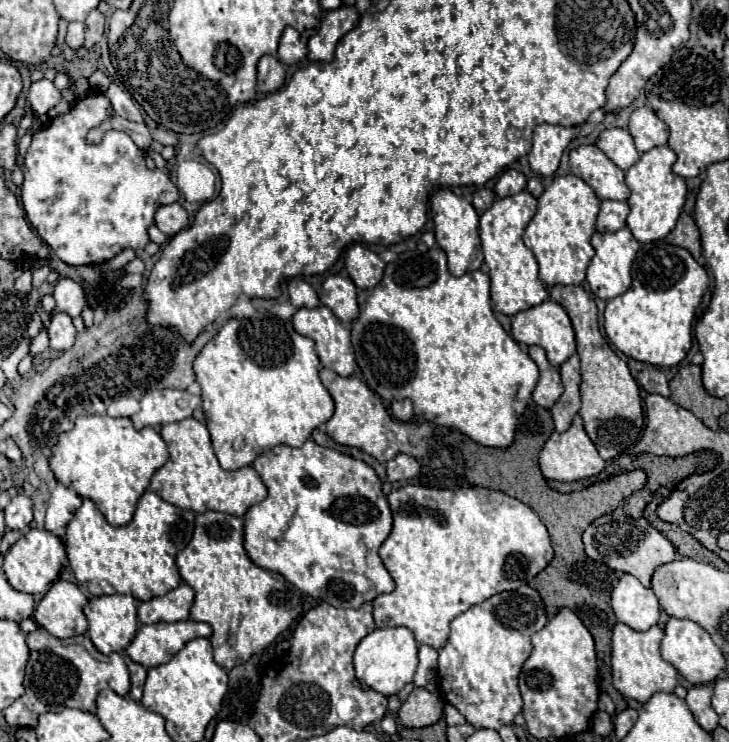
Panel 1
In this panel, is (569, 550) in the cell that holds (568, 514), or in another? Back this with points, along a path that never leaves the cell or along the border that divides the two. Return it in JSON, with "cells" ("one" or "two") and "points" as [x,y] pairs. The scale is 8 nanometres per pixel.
{"cells":"one","points":[[561,532]]}

